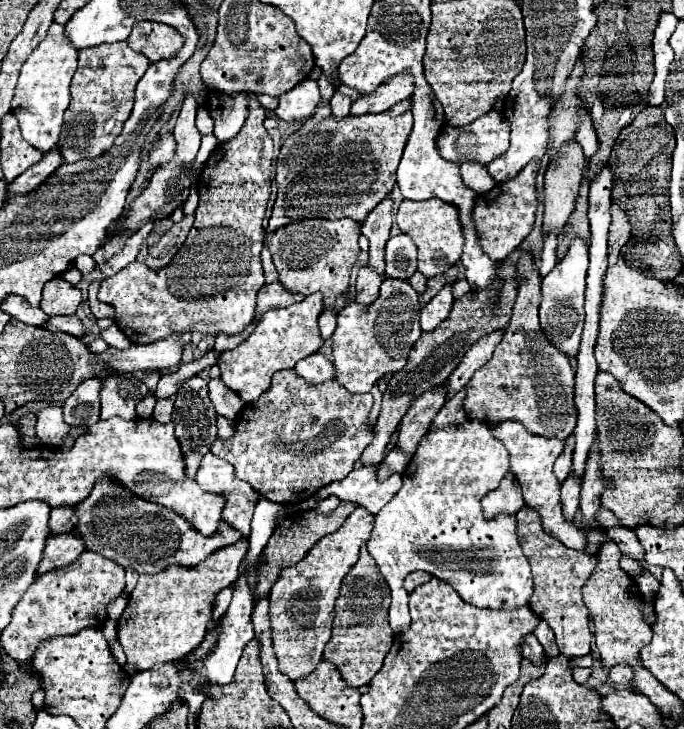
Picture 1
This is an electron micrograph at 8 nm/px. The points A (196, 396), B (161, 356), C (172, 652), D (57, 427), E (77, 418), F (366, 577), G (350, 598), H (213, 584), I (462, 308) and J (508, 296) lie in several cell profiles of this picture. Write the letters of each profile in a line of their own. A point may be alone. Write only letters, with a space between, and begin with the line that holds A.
A
B
C H
D
E
F G
I J

